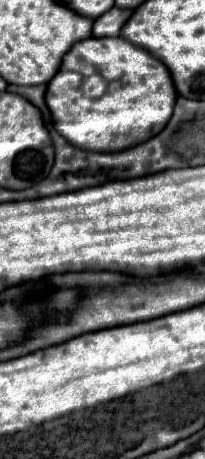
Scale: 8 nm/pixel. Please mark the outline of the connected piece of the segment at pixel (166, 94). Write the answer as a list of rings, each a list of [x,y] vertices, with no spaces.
[[[89,37],[75,43],[45,93],[55,129],[75,147],[99,153],[123,151],[157,135],[173,113],[175,97],[167,67],[121,37]]]

